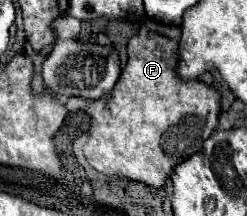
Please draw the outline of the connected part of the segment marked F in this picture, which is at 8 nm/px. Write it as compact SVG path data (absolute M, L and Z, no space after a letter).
M146 18L138 34L130 38L128 42L128 64L122 70L120 80L116 82L116 88L112 88L112 92L108 92L108 96L102 96L100 100L70 98L66 102L66 108L70 112L84 110L92 118L92 124L88 130L90 138L84 146L84 156L94 170L106 176L142 182L152 188L162 188L172 168L182 164L196 150L202 150L204 140L208 140L210 134L214 132L218 124L218 114L220 114L220 96L216 92L216 100L214 100L214 88L206 86L204 82L198 82L198 80L184 82L176 78L174 66L176 66L178 40L180 40L178 26L166 26L152 18Z

